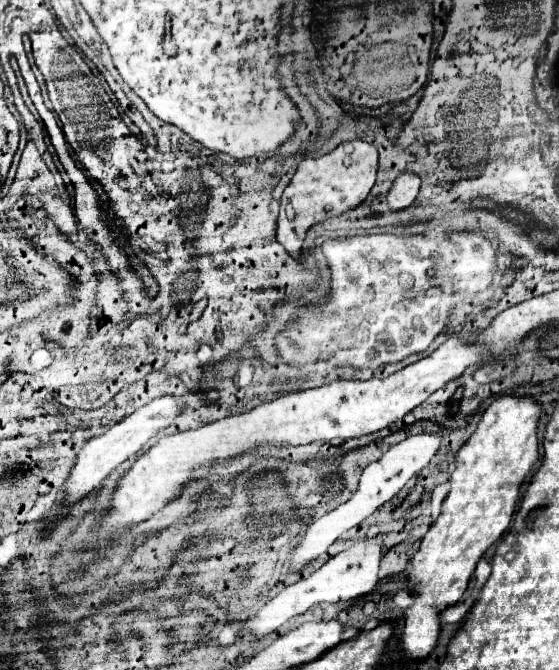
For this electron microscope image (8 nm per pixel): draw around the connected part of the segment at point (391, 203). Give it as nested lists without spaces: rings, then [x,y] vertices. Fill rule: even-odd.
[[[402,171],[390,191],[388,191],[388,207],[392,211],[398,211],[398,209],[404,209],[404,207],[410,207],[418,195],[418,189],[420,189],[420,177],[414,175],[414,173],[408,173],[408,171]]]

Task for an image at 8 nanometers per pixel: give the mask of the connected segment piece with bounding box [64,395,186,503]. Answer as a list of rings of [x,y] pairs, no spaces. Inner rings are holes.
[[[162,395],[162,397],[152,399],[148,405],[140,407],[138,411],[134,411],[132,415],[128,415],[126,419],[122,419],[120,423],[116,423],[112,429],[108,429],[100,437],[92,437],[84,445],[84,449],[78,453],[76,465],[74,465],[70,477],[64,483],[66,501],[74,503],[80,497],[84,497],[86,493],[90,493],[92,489],[96,489],[100,485],[100,481],[104,481],[126,459],[130,459],[132,455],[136,455],[150,439],[154,439],[156,435],[160,435],[180,413],[184,413],[184,409],[186,407],[180,403],[180,397],[176,397],[176,395]]]

